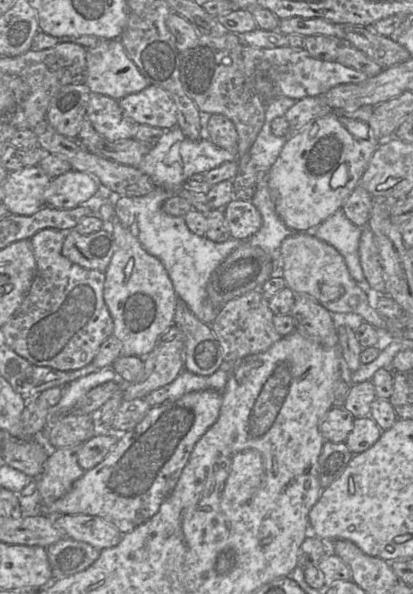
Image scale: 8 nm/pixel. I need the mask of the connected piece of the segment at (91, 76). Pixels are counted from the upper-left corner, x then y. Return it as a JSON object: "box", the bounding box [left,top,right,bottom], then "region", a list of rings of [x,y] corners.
{"box":[84,39,150,101],"region":[[[104,39],[96,46],[87,49],[86,66],[84,83],[90,91],[109,96],[118,101],[130,94],[140,92],[150,85],[138,67],[129,58],[120,39]]]}

